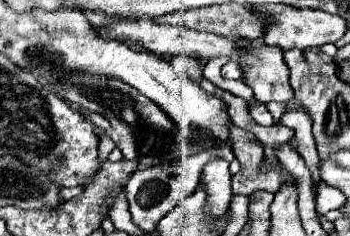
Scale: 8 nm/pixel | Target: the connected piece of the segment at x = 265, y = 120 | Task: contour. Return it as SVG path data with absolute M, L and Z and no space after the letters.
M259 103L255 105L264 105L264 106L253 106L249 110L251 117L255 120L256 123L262 126L270 126L274 124L274 119L270 112L267 110L264 103Z

